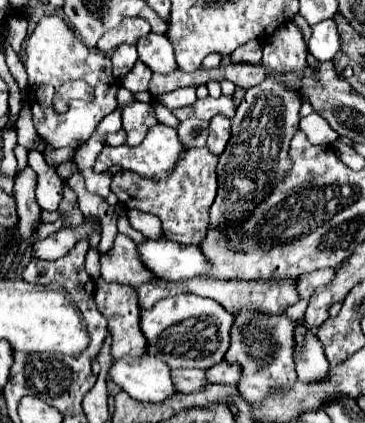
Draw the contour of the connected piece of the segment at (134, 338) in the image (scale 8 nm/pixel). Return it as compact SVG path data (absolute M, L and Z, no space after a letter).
M103 278L97 280L95 286L95 304L99 312L107 318L107 330L111 332L111 356L143 356L145 354L145 338L141 338L139 330L139 304L137 304L137 292L135 288L127 284L115 284L105 282Z

